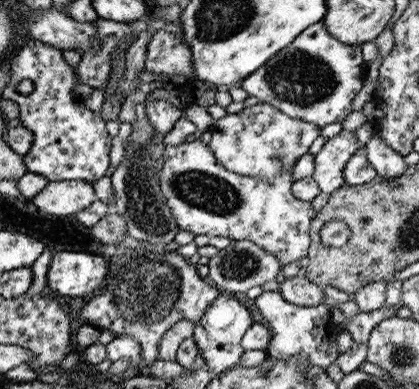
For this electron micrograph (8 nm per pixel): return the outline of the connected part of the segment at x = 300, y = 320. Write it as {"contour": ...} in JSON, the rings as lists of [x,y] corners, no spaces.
{"contour":[[[262,292],[253,299],[256,310],[264,318],[271,337],[265,354],[271,359],[285,359],[295,354],[301,354],[310,366],[320,366],[324,370],[339,355],[336,349],[336,336],[339,328],[328,312],[324,303],[314,306],[296,306],[286,302],[276,292]]]}

